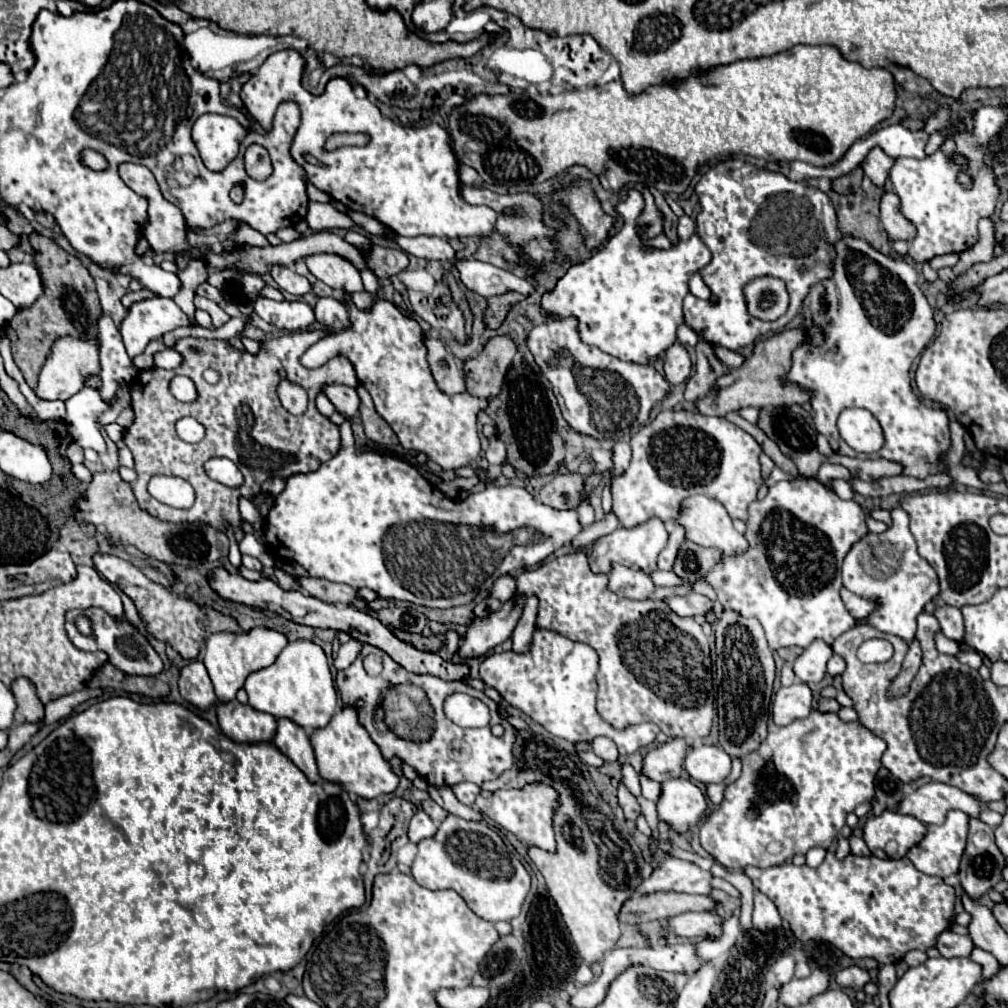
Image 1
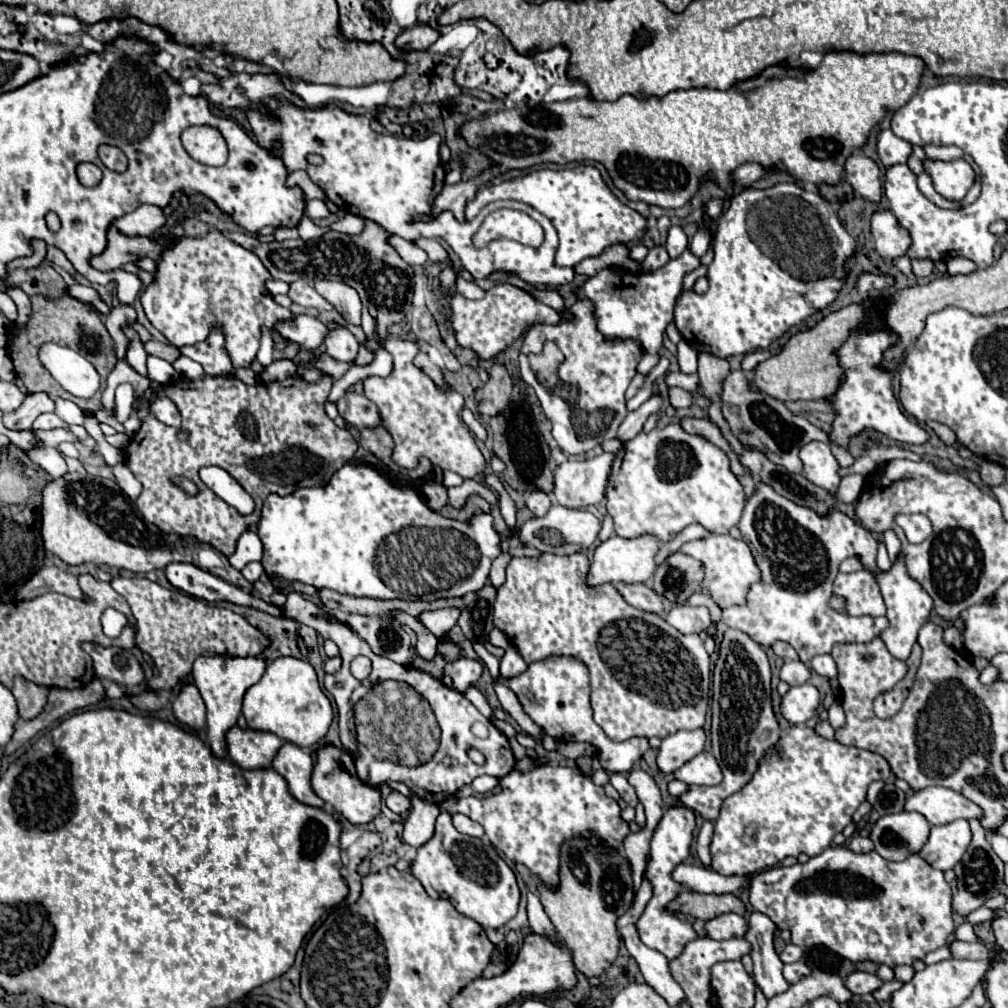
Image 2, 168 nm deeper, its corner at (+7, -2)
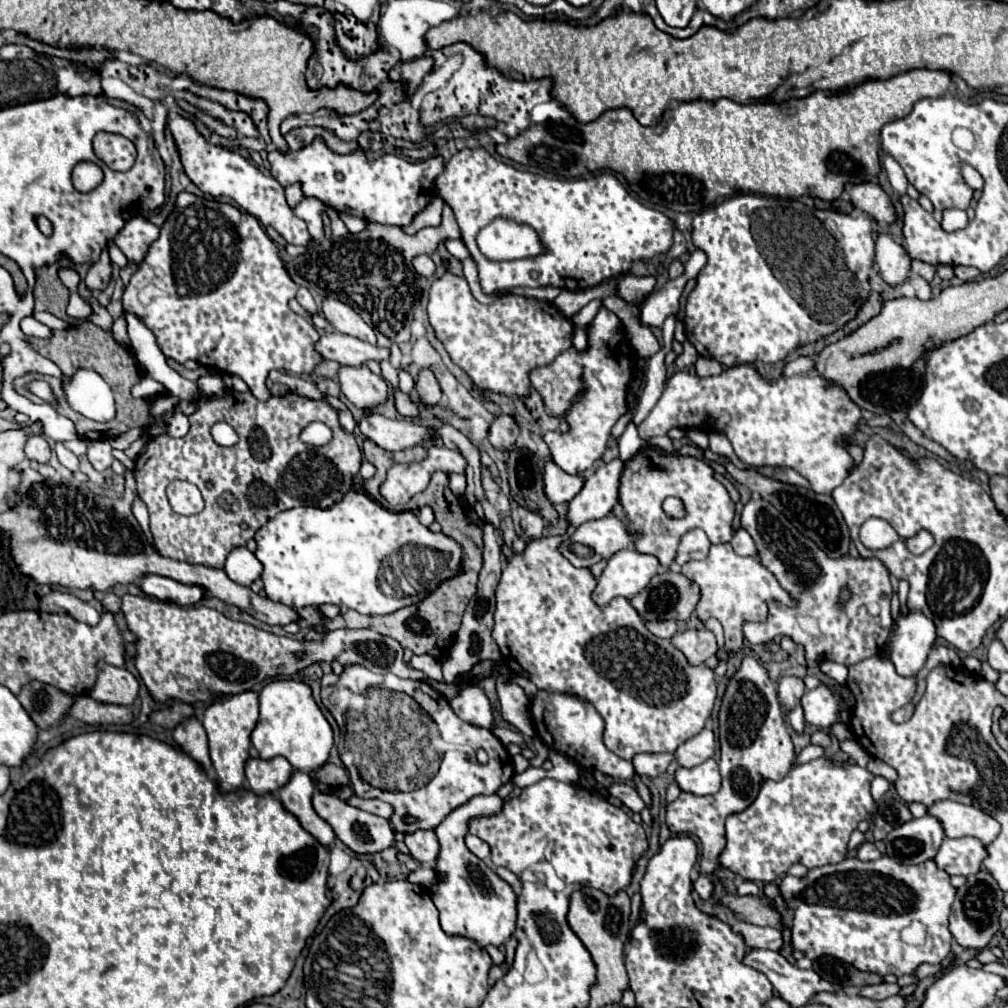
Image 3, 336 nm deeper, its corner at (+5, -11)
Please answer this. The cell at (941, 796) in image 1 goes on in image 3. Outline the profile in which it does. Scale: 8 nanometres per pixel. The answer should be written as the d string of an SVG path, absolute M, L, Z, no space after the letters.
M939 801L929 807L929 815L941 821L947 837L971 835L987 845L1001 831L1001 825L991 815L973 805L963 805L957 801Z

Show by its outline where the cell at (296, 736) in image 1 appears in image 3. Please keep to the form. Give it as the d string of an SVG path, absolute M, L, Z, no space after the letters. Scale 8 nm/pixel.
M295 771L289 783L283 789L279 789L281 805L291 815L295 815L301 827L307 833L311 833L323 847L331 847L331 843L335 841L335 833L331 825L321 821L321 817L317 817L317 813L313 811L311 795L313 795L313 781L307 773L301 771Z

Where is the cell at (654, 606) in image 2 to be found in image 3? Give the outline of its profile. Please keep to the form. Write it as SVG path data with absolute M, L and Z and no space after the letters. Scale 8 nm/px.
M651 621L647 623L647 629L655 635L655 637L661 637L661 639L671 639L675 633L677 633L677 623L675 621Z

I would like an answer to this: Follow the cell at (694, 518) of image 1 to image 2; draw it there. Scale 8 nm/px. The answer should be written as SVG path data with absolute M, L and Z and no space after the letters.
M709 534L701 540L687 542L687 544L683 544L681 552L703 562L705 580L703 580L701 590L705 594L709 594L721 608L727 608L733 604L743 604L749 586L761 578L761 572L759 572L755 560L751 556L749 546L743 540L731 538L727 534Z

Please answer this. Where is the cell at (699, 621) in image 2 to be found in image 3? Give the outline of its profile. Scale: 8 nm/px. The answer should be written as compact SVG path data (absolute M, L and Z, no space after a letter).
M689 629L685 633L677 633L671 643L685 655L689 665L701 665L717 653L715 635L709 629Z

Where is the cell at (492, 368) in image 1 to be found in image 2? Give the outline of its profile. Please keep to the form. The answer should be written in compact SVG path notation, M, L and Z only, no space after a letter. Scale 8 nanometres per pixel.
M493 364L489 368L489 380L481 390L475 390L475 404L481 414L495 416L511 402L513 380L503 364Z

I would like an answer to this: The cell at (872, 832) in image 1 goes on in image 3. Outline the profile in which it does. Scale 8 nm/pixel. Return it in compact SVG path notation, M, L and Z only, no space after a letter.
M925 815L921 819L911 819L897 829L893 829L887 839L887 855L905 865L917 865L929 861L939 851L945 839L943 825L937 817Z

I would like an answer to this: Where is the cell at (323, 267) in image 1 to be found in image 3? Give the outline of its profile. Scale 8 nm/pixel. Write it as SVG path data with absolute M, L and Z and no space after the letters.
M325 299L323 313L325 313L325 319L335 327L335 331L357 337L371 345L377 345L375 331L349 305L345 305L337 299Z

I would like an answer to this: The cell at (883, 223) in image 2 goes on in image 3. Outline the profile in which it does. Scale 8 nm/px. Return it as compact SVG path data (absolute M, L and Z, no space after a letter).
M879 235L875 245L875 263L879 267L879 275L891 287L897 287L909 279L911 257L905 247L895 243L889 235Z

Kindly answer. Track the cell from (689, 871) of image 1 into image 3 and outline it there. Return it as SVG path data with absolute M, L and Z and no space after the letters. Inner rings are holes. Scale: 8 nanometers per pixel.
M847 857L837 865L811 869L805 877L799 879L787 875L779 887L787 905L795 911L791 931L793 947L803 951L809 959L831 955L845 963L851 963L861 971L879 973L883 977L887 973L895 973L897 977L901 977L913 973L921 963L939 965L951 952L953 937L947 929L947 923L957 889L951 885L951 877L941 871L935 861L925 861L919 865L901 865L891 857L881 857L877 861L861 861L857 857ZM909 929L911 943L905 939L905 931Z

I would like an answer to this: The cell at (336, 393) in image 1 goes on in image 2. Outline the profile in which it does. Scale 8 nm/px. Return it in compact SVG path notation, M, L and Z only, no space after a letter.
M349 394L343 396L341 400L337 400L337 410L339 410L339 416L355 426L355 428L375 428L381 424L379 420L379 414L377 414L377 406L365 398L363 394L357 394L357 400L353 404L353 400L349 400Z

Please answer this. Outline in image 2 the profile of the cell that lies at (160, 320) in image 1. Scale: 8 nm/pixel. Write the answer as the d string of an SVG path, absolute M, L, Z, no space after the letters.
M197 218L185 222L181 240L163 252L163 260L157 266L157 278L141 294L141 306L147 320L163 332L173 346L197 344L205 340L209 328L215 326L225 336L225 348L235 368L247 368L255 360L261 326L273 330L277 348L285 346L285 338L281 338L273 326L277 320L293 316L293 312L277 306L265 290L263 282L271 278L267 268L253 252L223 238L213 226Z

